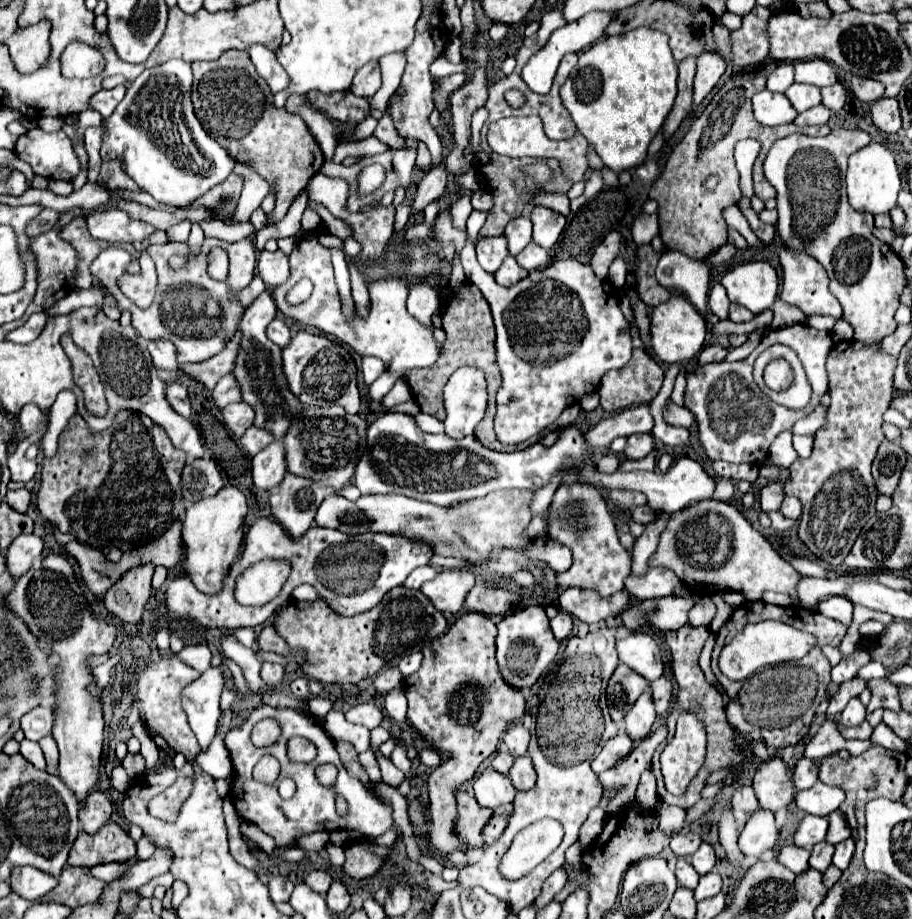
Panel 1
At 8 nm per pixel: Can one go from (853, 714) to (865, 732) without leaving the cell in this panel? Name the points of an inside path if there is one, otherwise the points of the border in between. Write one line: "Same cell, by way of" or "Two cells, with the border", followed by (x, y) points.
Two cells, with the border (840, 718), (840, 727), (858, 726), (859, 724), (862, 724), (866, 719)

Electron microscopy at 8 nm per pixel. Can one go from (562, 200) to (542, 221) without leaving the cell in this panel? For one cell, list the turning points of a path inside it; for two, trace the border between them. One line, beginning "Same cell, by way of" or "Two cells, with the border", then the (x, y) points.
Two cells, with the border (529, 206), (547, 206), (547, 208), (552, 208), (553, 210), (556, 210), (557, 212), (563, 214), (563, 216), (569, 218)

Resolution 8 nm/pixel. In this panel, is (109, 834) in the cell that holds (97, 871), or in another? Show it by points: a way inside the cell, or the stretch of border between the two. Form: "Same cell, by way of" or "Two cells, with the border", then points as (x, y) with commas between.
Two cells, with the border (88, 869), (92, 868), (93, 866), (98, 866), (101, 864), (110, 864), (111, 862), (118, 862)

